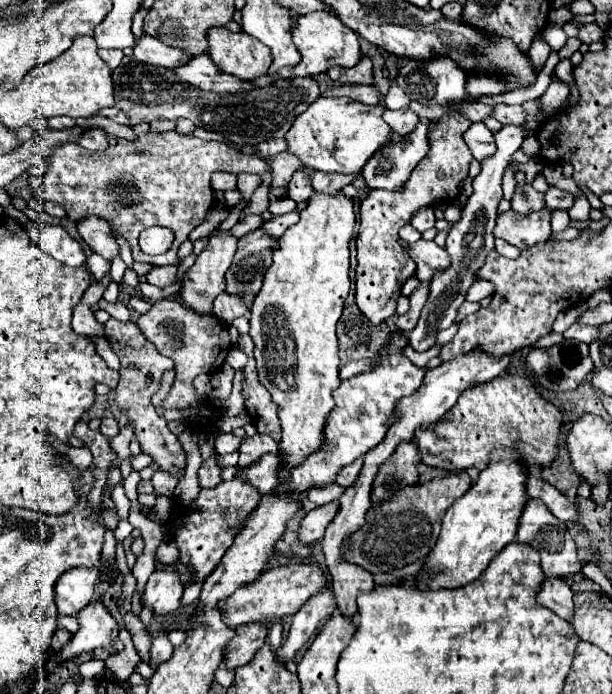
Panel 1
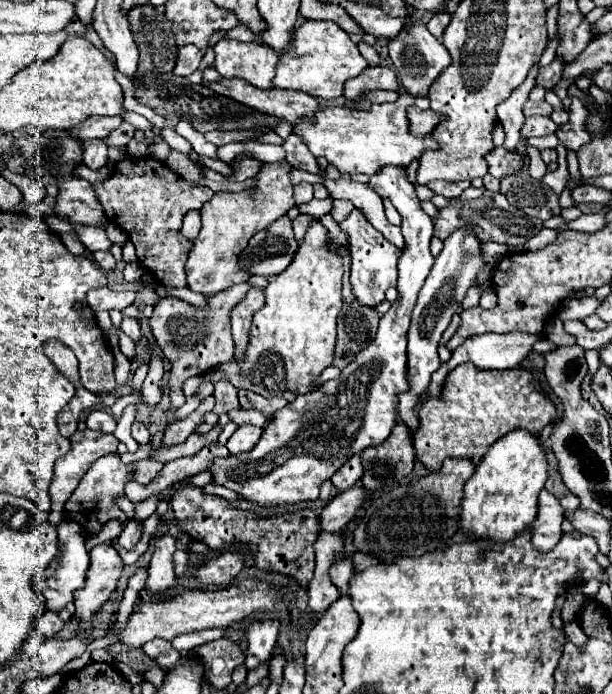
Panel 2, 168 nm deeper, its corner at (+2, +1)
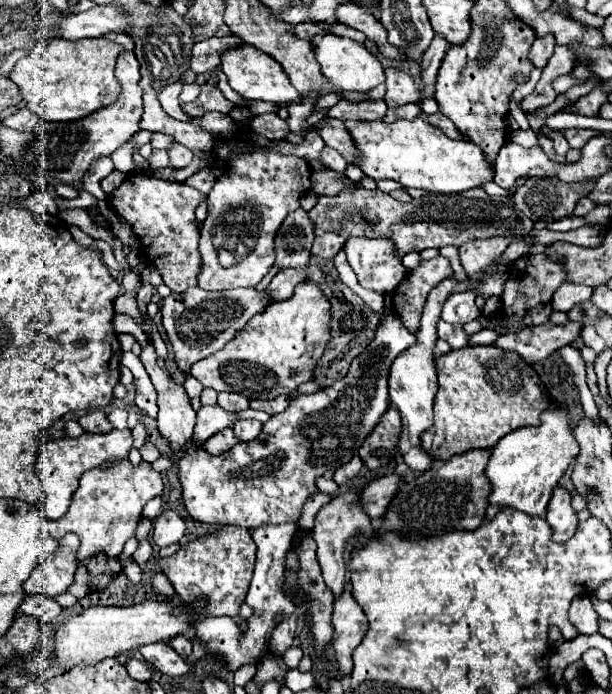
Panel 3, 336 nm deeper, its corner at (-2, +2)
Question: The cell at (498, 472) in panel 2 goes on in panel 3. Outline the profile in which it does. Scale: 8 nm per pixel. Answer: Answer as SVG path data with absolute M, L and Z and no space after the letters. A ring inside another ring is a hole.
M557 408L545 410L541 414L541 424L537 428L519 428L503 436L491 450L489 464L485 468L485 476L491 484L491 494L487 502L499 508L519 508L529 516L545 516L551 492L555 490L559 478L573 462L573 456L577 452L579 446L573 438L567 414Z

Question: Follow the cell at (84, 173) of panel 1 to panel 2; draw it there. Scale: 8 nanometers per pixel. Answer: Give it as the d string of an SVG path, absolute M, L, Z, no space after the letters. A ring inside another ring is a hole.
M129 155L115 165L115 173L109 179L95 183L93 189L107 221L121 227L133 241L139 263L151 271L161 285L185 287L185 261L193 243L181 235L183 217L191 209L201 209L203 203L213 197L213 191L209 187L189 185L163 161L135 159Z

